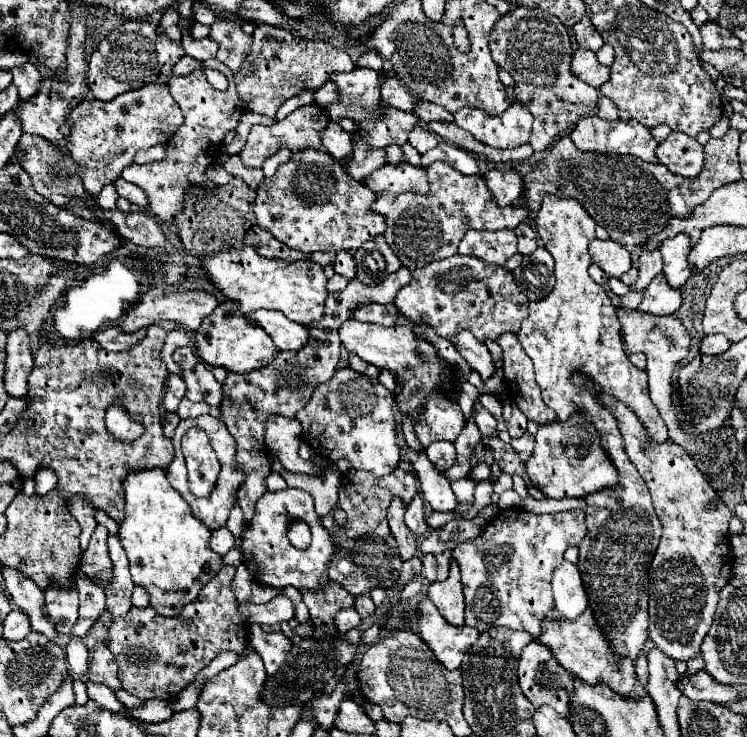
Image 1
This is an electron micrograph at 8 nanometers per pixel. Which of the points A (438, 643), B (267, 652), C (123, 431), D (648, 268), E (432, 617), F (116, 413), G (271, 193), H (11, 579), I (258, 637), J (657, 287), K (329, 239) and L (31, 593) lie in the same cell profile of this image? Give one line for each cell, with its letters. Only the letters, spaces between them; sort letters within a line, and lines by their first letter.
A E
B I
C F
D
G K
H L
J

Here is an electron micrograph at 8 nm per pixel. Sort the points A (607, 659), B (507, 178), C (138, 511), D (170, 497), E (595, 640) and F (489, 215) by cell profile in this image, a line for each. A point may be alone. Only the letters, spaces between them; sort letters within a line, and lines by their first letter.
A E
B
C D
F

